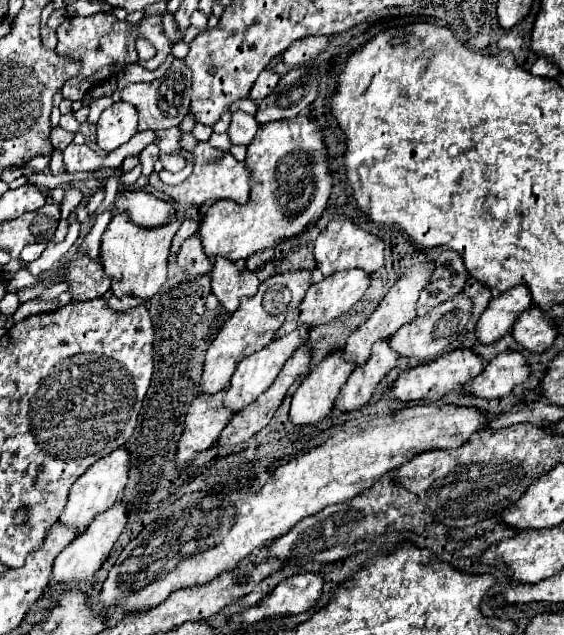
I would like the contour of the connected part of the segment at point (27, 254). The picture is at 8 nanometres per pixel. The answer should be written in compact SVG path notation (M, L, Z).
M34 242L34 244L26 246L26 248L22 250L22 254L20 254L20 260L24 260L24 262L36 260L36 258L44 252L44 248L46 248L46 242Z

